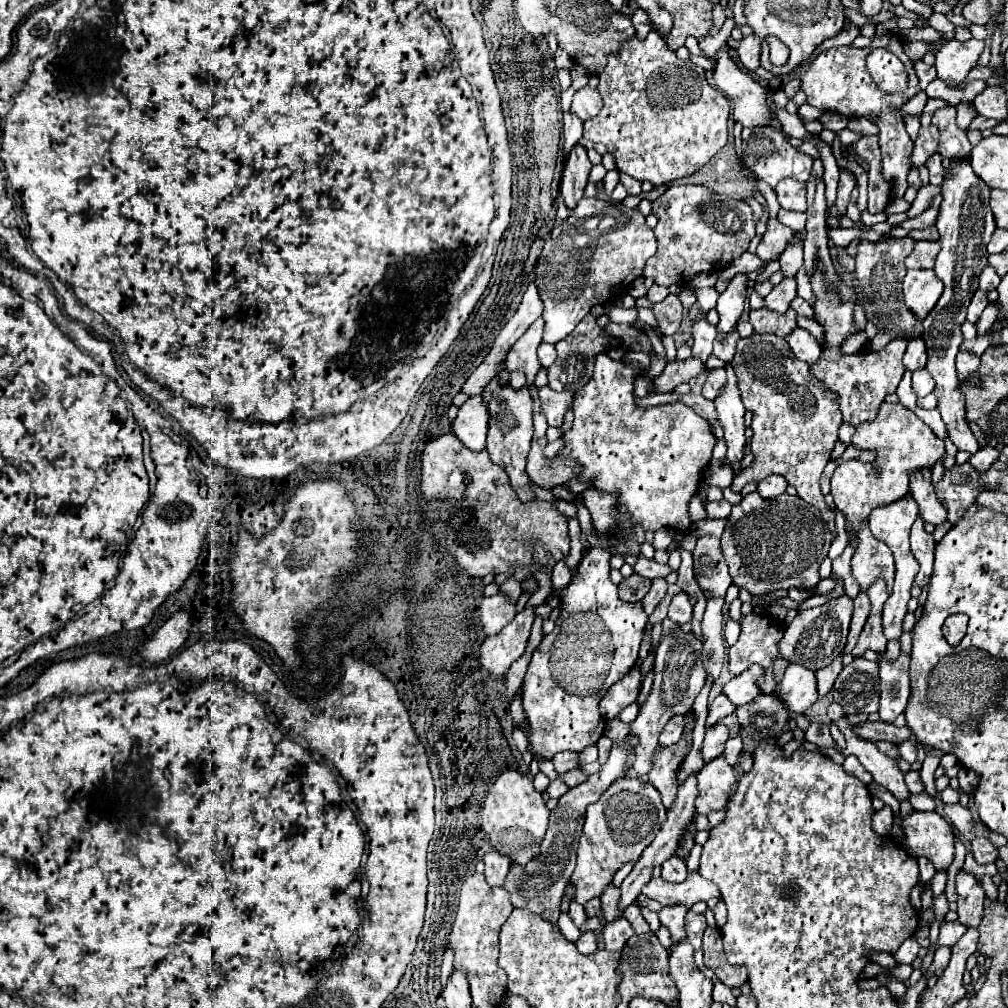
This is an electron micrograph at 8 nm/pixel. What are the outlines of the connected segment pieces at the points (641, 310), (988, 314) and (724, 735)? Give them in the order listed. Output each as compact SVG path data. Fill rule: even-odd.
M638 307L638 318L643 322L650 326L652 326L655 329L655 332L657 335L662 338L662 334L659 331L657 320L652 313L652 311L649 308L645 307Z
M990 302L981 314L980 319L976 323L977 336L984 335L992 327L997 318L999 309L994 302Z
M723 723L713 725L707 733L705 733L705 741L703 741L703 757L705 761L713 761L715 757L723 755L725 751L725 741L729 739L729 729Z

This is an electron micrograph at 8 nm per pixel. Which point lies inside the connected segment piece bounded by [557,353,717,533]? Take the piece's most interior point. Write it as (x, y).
(655, 458)

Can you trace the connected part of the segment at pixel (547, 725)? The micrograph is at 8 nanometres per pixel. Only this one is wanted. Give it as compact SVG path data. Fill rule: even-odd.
M553 633L543 637L527 667L527 675L523 681L523 707L529 717L529 741L535 755L551 761L559 751L581 753L585 747L595 745L605 727L599 727L603 725L603 717L599 713L599 697L573 697L573 693L561 691L561 685L557 685L557 681L549 677L553 675L553 669L549 669L549 649L553 649Z

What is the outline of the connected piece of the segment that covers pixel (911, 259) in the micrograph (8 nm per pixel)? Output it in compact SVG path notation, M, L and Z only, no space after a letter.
M917 241L913 253L905 259L907 269L933 269L939 253L939 241Z

